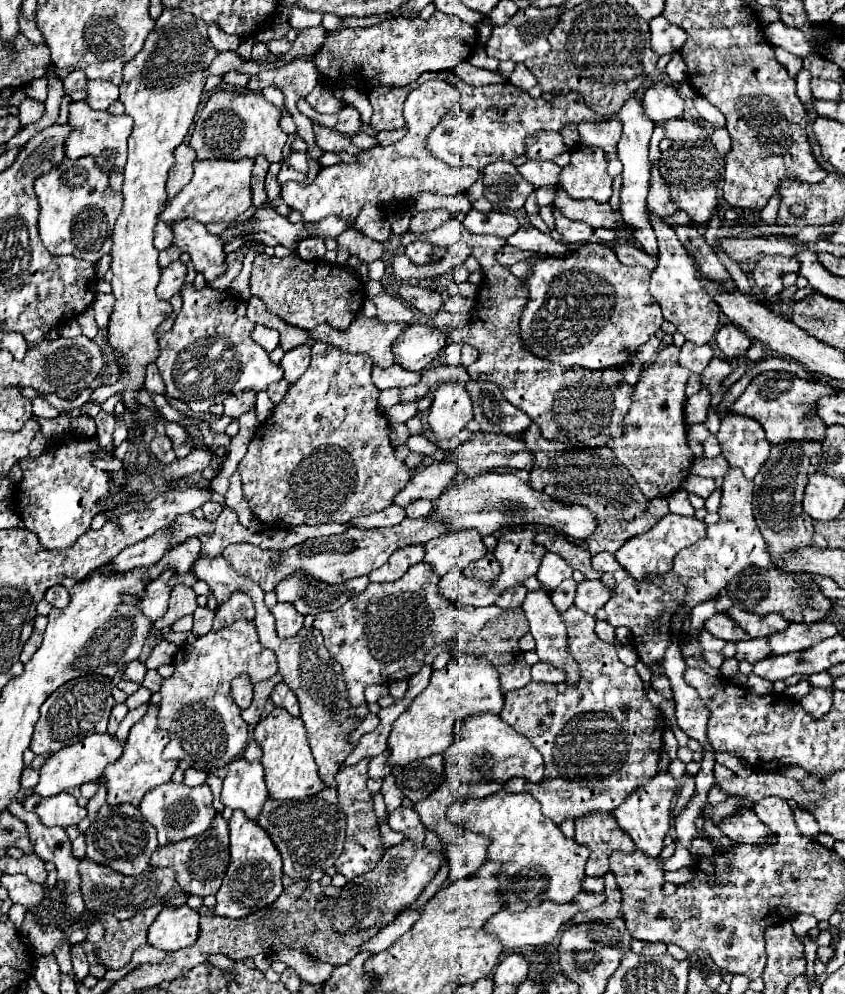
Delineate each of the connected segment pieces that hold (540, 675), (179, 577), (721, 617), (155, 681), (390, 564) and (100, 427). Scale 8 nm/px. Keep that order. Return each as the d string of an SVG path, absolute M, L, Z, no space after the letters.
M536 663L532 665L532 679L534 681L544 681L544 683L562 683L564 681L564 671L548 665L548 663Z
M188 569L186 573L174 573L174 575L170 577L168 585L170 585L170 587L174 587L174 585L186 585L186 587L192 587L196 581L198 581L198 579L196 579L194 571Z
M716 613L714 617L710 617L704 623L704 629L710 631L714 637L724 639L724 641L742 641L742 639L748 639L748 633L744 633L744 629L740 629L726 613Z
M148 671L146 677L144 677L144 681L142 681L142 685L146 689L150 689L152 693L156 693L160 689L160 683L162 683L162 677L158 675L158 671Z
M410 545L404 549L398 549L390 555L390 559L380 567L374 569L368 579L372 583L384 583L384 581L396 581L400 579L412 565L420 563L424 559L424 547L422 545Z
M100 411L94 417L96 423L96 441L100 445L100 449L104 449L106 453L114 453L116 447L112 443L112 433L114 433L114 417L108 415L106 411Z

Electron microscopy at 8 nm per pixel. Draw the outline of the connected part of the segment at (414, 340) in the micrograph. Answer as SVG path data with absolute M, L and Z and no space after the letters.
M410 325L404 335L400 335L392 349L398 365L410 371L422 371L430 361L444 349L446 335L436 327L418 327Z

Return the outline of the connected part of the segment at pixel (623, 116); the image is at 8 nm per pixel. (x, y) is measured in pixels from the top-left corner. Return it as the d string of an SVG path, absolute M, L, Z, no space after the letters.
M636 97L628 99L628 103L620 109L618 117L624 125L622 137L618 141L618 159L624 165L624 169L622 169L622 189L620 189L620 201L622 201L620 203L620 213L622 213L622 219L626 223L626 227L630 229L632 237L642 245L642 249L646 253L658 253L656 233L650 225L650 217L648 217L648 209L646 209L646 195L648 195L648 187L650 187L648 141L652 137L654 123L644 115L644 111L640 109L640 101Z

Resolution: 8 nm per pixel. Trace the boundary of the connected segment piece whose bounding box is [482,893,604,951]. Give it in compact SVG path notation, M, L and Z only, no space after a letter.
M578 893L570 903L554 903L554 901L544 901L542 905L538 907L528 907L528 909L522 909L522 911L510 911L510 909L500 909L496 915L492 915L486 923L484 923L484 933L496 937L506 951L512 951L512 949L520 949L520 947L536 947L536 945L544 945L544 943L550 943L558 929L568 923L576 913L582 913L582 911L588 911L596 905L600 905L604 901L604 895L592 895L592 893Z

